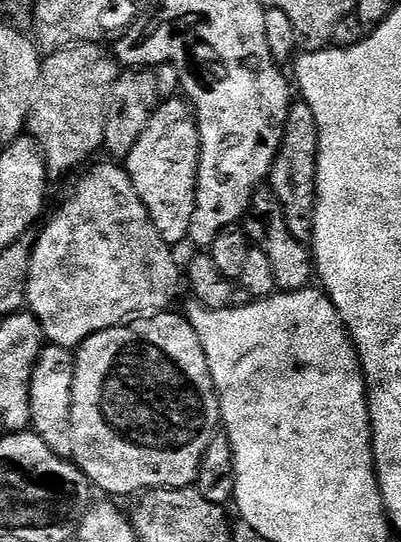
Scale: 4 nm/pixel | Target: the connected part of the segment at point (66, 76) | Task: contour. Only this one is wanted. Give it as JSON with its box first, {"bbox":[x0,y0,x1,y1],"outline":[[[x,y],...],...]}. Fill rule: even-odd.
{"bbox":[26,41,122,176],"outline":[[[95,41],[77,42],[75,46],[63,46],[60,50],[53,50],[43,59],[40,88],[36,91],[36,102],[32,105],[26,130],[40,145],[49,175],[56,176],[74,169],[104,145],[110,88],[114,88],[114,80],[122,73],[122,67],[109,51],[107,54],[102,47],[96,45],[100,44]]]}

